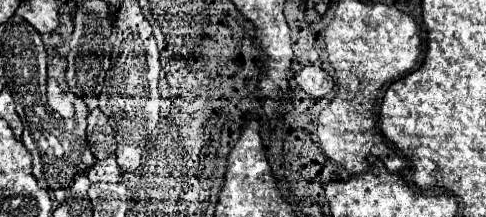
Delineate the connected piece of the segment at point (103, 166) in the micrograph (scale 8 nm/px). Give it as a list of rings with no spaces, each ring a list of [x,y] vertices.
[[[112,154],[106,160],[98,160],[92,168],[89,168],[85,174],[90,178],[90,182],[110,182],[116,183],[122,178],[122,168],[116,164],[116,154]]]

